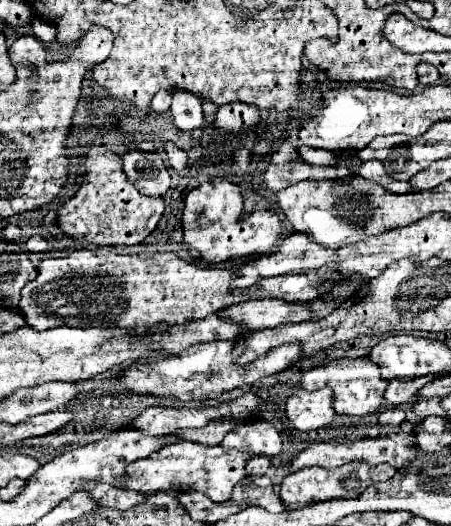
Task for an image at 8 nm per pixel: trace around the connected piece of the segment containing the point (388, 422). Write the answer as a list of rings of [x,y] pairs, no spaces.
[[[391,408],[391,410],[385,410],[379,414],[377,422],[381,426],[401,426],[405,420],[405,412],[401,408]]]

